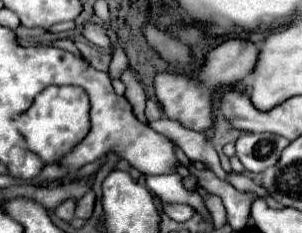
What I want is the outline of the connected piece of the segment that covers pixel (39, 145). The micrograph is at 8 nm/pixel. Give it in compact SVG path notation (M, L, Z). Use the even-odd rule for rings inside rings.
M50 86L38 94L28 112L18 116L18 130L26 138L28 148L32 152L40 154L46 162L58 160L88 134L90 130L88 110L90 102L80 86ZM48 100L50 100L50 110L48 110Z

